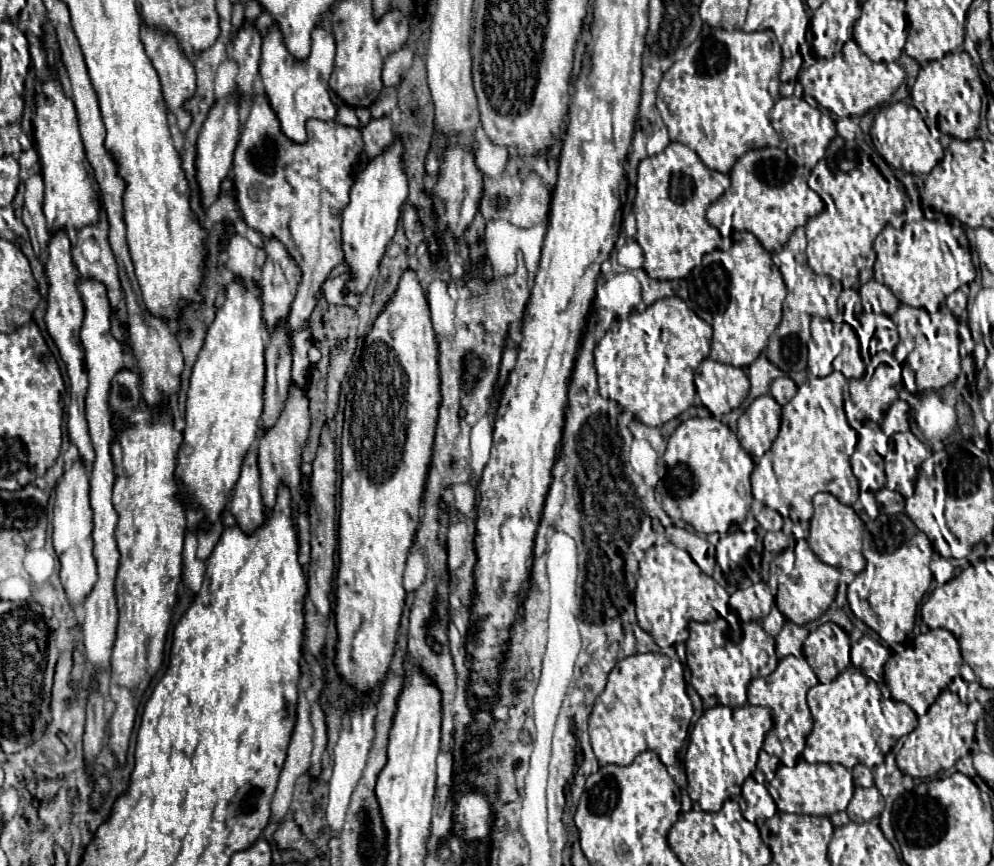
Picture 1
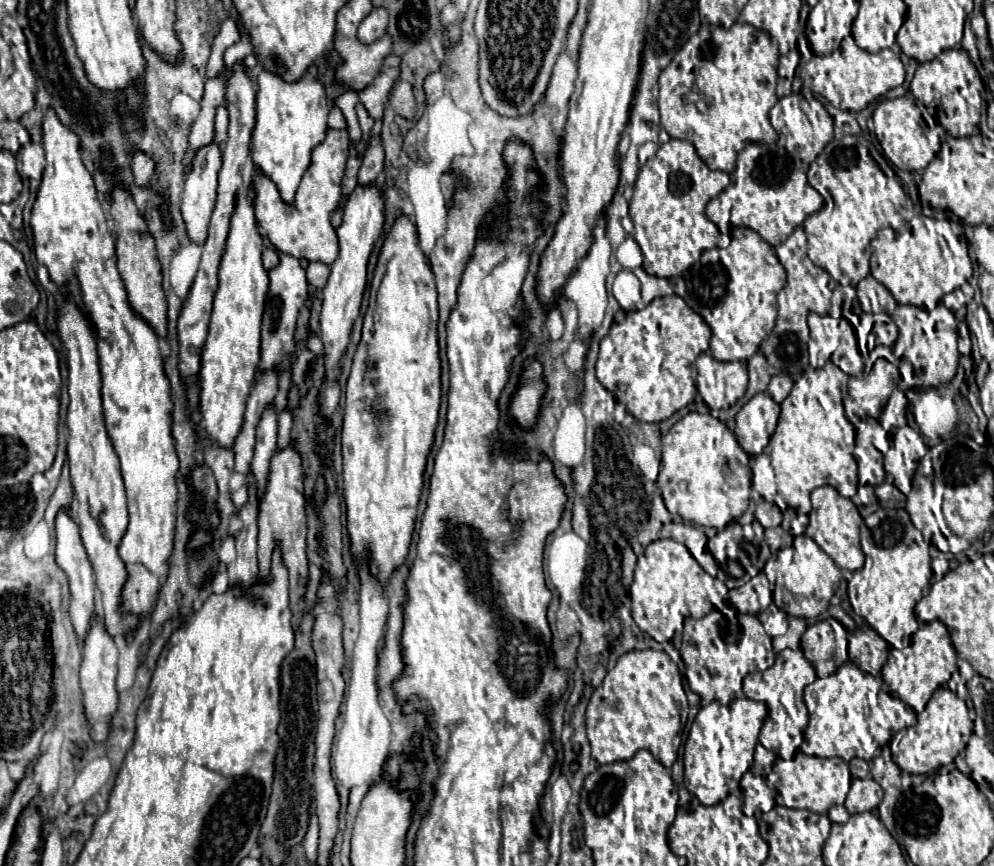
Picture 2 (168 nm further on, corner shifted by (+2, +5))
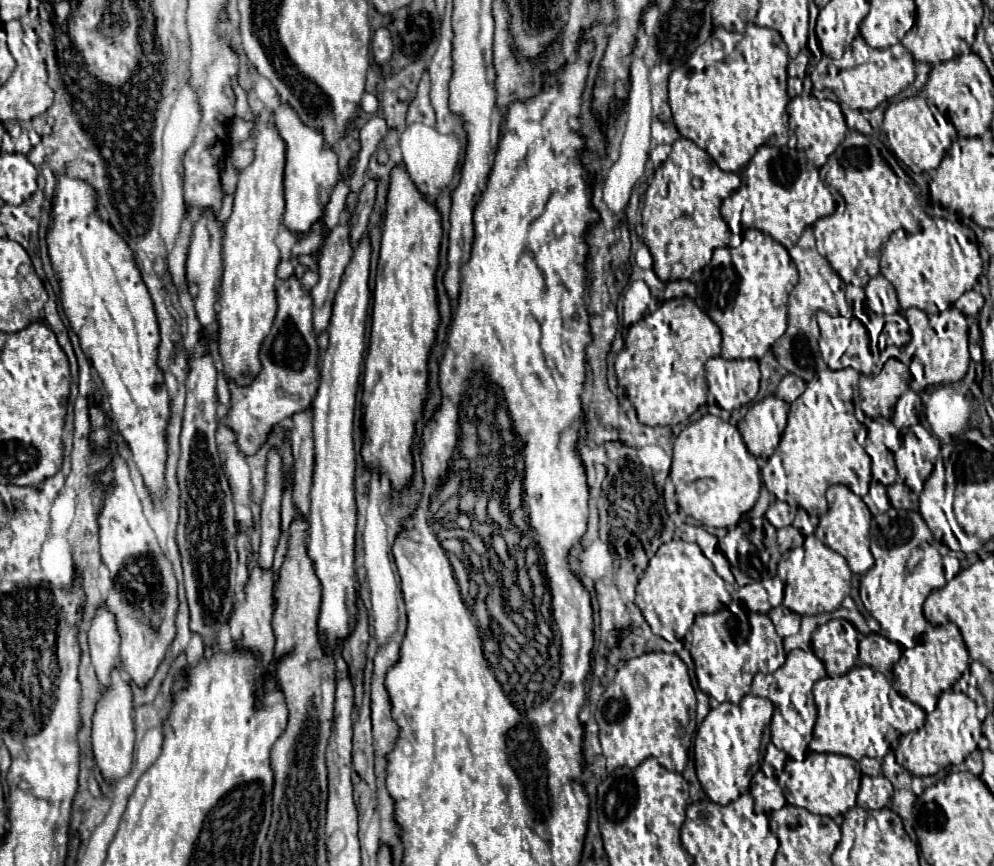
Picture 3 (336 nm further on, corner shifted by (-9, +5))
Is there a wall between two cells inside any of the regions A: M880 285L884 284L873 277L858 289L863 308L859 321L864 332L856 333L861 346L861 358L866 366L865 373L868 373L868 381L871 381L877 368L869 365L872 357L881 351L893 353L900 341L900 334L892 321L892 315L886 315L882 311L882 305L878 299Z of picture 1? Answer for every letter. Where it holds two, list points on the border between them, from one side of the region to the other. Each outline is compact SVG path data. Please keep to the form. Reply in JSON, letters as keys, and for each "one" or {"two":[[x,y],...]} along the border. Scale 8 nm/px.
{"A":"one"}

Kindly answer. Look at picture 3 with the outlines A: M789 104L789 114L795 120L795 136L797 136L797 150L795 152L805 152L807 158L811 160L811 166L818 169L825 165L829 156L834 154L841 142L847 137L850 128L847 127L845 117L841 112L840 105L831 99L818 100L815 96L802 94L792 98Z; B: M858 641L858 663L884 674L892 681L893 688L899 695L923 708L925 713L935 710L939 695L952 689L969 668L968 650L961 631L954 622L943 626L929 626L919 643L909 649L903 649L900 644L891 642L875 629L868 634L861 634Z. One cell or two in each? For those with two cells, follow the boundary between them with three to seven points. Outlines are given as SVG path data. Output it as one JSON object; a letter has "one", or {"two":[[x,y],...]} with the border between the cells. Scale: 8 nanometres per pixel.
{"A":"one","B":{"two":[[903,649],[892,667],[892,681]]}}

